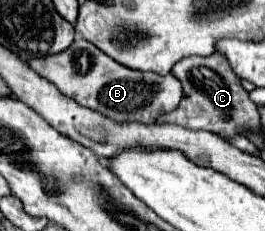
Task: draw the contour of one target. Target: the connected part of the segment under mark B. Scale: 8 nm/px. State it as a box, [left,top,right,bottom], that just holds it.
[27,37,183,125]

